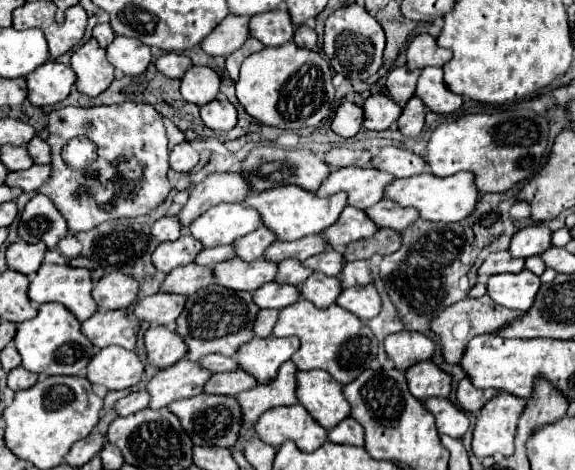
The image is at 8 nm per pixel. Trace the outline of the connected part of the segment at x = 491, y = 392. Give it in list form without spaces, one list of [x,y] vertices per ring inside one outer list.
[[[467,377],[461,379],[457,385],[457,403],[463,411],[469,413],[477,413],[495,395],[497,389],[475,389]]]

